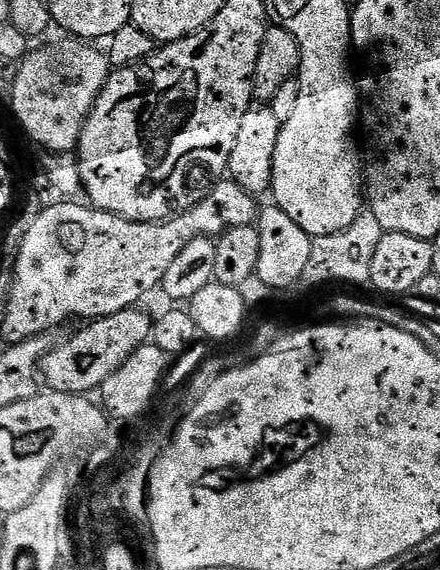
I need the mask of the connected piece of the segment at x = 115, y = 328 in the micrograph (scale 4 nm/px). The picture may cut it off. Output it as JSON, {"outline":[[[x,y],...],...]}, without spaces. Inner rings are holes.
{"outline":[[[131,307],[83,324],[79,333],[71,335],[67,341],[49,348],[38,361],[38,375],[41,384],[51,393],[76,393],[90,395],[101,390],[102,384],[128,359],[140,346],[147,344],[152,337],[152,317],[142,307]]]}

